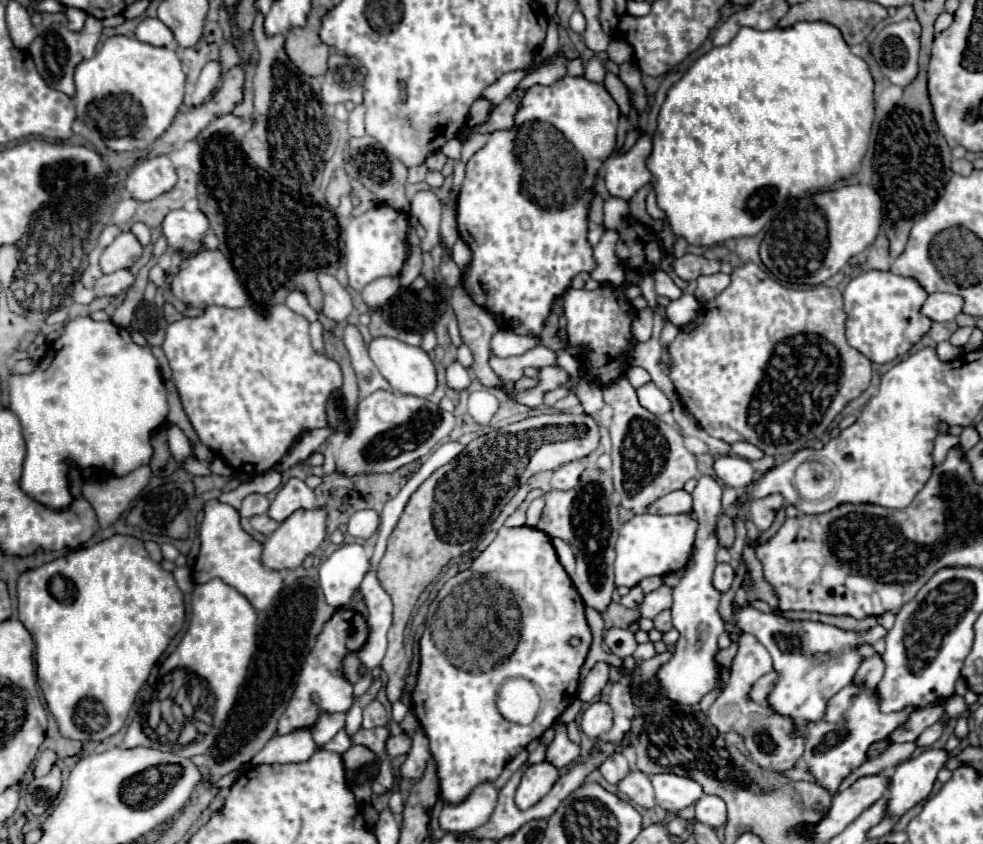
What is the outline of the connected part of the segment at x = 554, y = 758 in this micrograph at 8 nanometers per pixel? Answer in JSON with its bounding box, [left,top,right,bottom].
[547,722,581,768]

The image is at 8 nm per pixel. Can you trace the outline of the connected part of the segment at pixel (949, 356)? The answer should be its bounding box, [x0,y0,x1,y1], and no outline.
[937,342,963,360]

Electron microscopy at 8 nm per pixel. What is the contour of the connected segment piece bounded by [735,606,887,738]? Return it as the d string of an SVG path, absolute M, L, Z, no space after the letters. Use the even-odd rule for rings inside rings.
M751 606L735 610L735 622L743 632L753 634L771 654L773 670L777 672L777 684L767 696L767 704L775 714L787 716L793 720L793 736L807 736L807 724L817 722L825 716L829 698L833 698L841 688L845 688L857 668L863 662L863 656L857 652L859 644L873 646L887 632L883 626L873 626L867 630L843 630L823 622L811 620L787 620L775 614L763 614Z

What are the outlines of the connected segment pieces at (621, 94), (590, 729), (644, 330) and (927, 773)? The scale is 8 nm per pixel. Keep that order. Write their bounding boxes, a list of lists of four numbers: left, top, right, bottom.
[[605,74,631,116],[581,702,613,738],[631,308,653,342],[887,750,945,820]]

